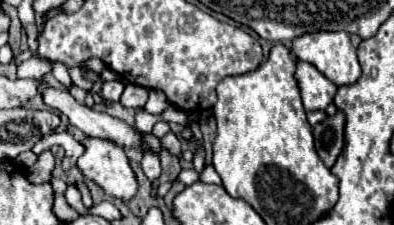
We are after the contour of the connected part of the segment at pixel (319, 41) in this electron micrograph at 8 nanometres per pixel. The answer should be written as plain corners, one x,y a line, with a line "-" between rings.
318,32
306,34
292,42
292,52
316,66
336,86
358,82
362,68
356,58
356,48
346,32

